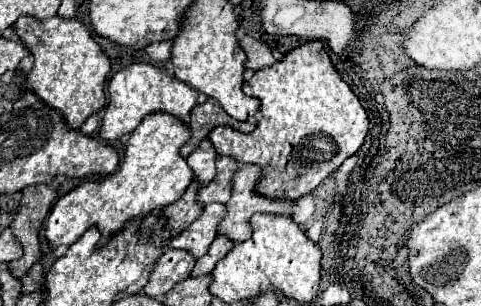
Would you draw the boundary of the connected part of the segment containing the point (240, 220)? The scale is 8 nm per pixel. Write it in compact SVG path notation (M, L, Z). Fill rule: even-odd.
M239 166L239 170L233 174L233 190L231 200L225 204L227 214L217 226L217 234L229 238L231 242L243 242L251 238L251 226L247 226L249 218L255 212L283 212L283 208L289 208L289 202L275 202L271 198L259 198L255 194L255 182L259 176L257 166Z

